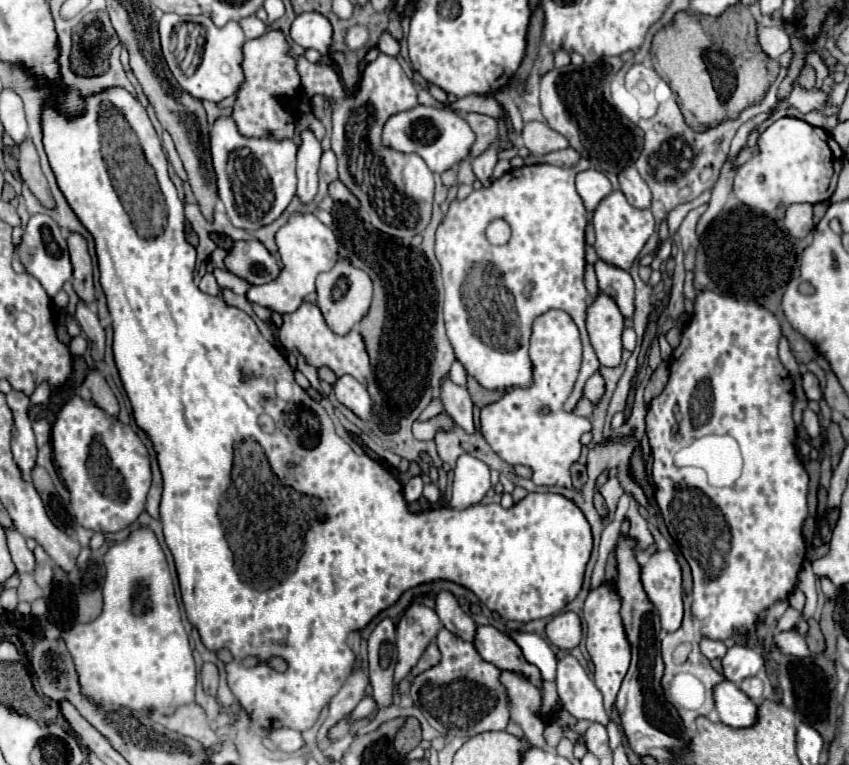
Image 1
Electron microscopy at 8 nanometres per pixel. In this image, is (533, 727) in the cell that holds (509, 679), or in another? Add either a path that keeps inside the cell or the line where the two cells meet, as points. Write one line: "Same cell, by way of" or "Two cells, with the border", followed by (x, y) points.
Same cell, by way of (521, 703)

